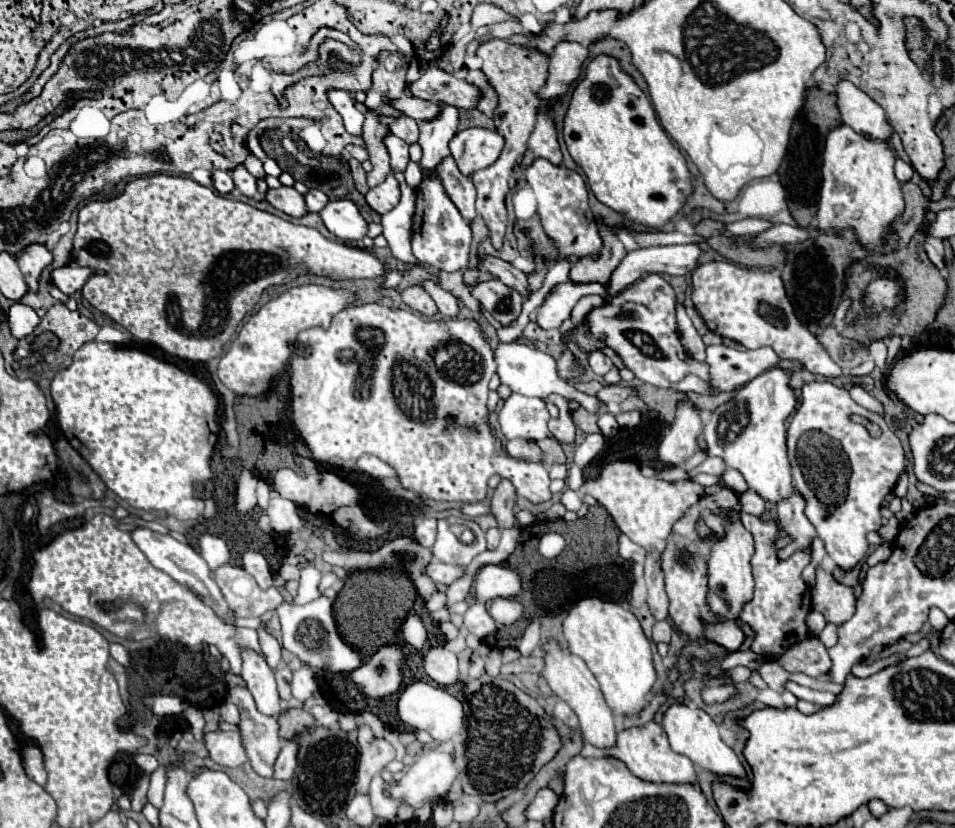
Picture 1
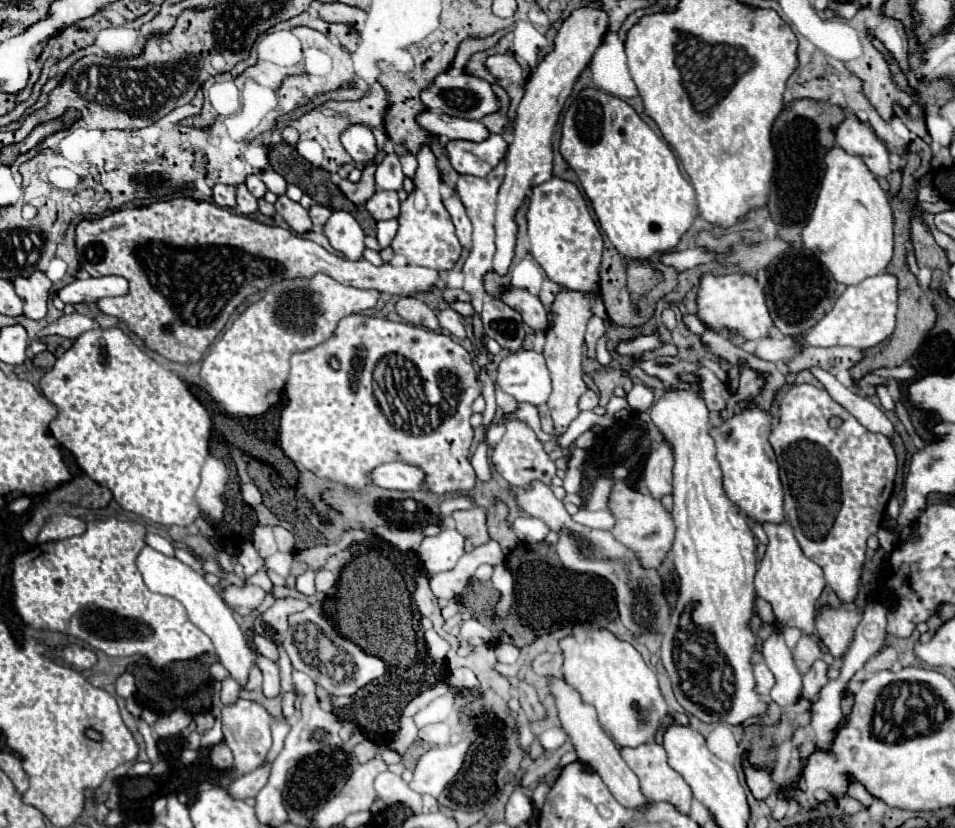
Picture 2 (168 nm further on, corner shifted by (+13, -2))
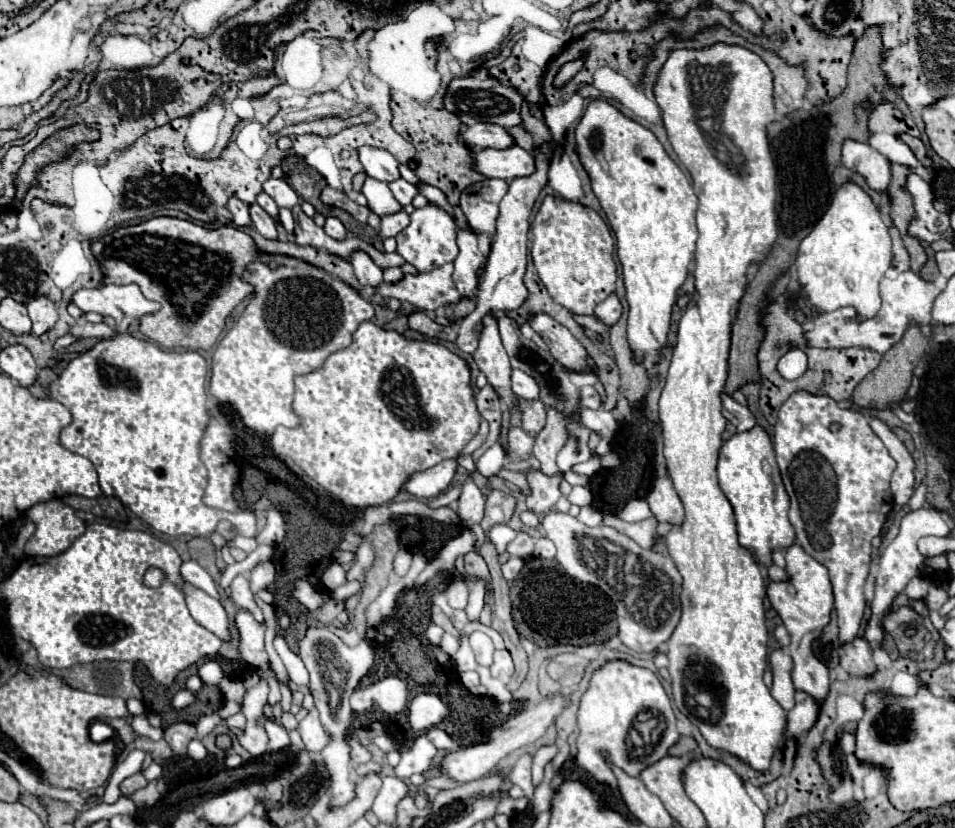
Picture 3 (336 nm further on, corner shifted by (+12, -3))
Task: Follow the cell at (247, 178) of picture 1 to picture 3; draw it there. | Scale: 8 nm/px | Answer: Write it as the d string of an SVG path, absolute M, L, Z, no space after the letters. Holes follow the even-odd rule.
M258 204L250 206L250 218L254 228L264 236L264 238L276 238L276 226L274 220L270 218L270 214L266 210L262 210Z

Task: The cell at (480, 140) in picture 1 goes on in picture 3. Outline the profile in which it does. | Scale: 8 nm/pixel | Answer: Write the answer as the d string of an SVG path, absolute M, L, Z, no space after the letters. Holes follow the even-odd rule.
M510 146L504 150L482 148L472 152L474 170L486 178L516 178L528 176L534 172L534 158L530 152L518 146Z

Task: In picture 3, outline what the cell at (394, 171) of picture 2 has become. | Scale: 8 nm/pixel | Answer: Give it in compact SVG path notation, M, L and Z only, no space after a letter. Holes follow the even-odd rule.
M398 178L398 180L394 180L394 184L388 184L388 188L392 190L394 198L396 198L396 200L398 200L402 206L410 204L410 202L412 202L412 198L418 194L418 188L416 188L414 184L406 182L404 178Z

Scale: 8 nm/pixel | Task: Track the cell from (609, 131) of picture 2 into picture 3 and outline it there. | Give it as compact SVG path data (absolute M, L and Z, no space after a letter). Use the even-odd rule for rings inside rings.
M604 98L592 100L584 110L576 132L576 152L590 176L592 190L606 212L610 228L616 238L616 254L622 264L622 276L626 286L626 300L630 306L628 312L628 342L636 356L652 356L652 360L660 358L660 350L666 344L666 334L670 328L670 310L676 302L678 288L684 284L688 268L694 260L694 246L698 240L696 230L696 208L698 196L686 178L686 174L678 168L678 164L666 154L664 146L658 138L642 124L624 116L616 106L606 102Z

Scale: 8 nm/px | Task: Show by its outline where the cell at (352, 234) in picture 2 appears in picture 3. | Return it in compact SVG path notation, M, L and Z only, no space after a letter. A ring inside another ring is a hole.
M354 250L348 262L354 266L356 278L362 286L376 286L382 282L382 268L378 268L364 250Z

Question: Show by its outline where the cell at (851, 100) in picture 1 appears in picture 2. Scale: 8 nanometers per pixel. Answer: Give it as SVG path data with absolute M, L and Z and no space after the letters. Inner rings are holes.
M845 119L837 127L837 145L847 153L857 153L875 177L887 177L891 173L889 151L869 123Z

